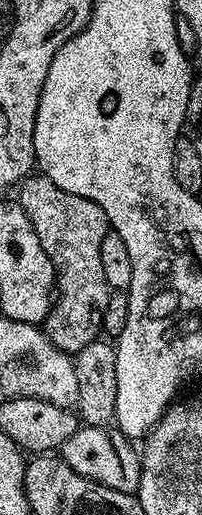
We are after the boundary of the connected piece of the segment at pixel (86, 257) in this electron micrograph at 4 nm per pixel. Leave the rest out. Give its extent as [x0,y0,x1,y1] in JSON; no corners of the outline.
[16,173,112,357]

